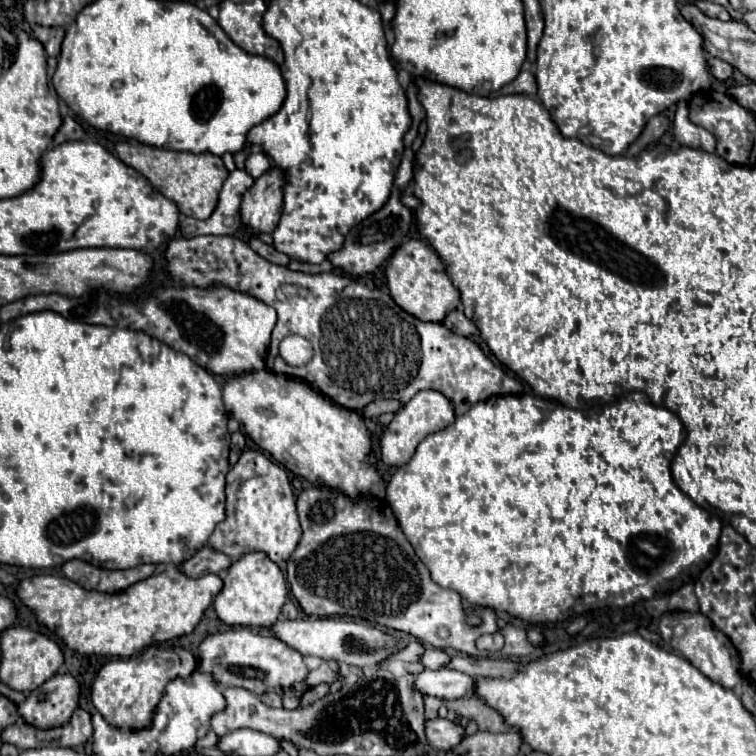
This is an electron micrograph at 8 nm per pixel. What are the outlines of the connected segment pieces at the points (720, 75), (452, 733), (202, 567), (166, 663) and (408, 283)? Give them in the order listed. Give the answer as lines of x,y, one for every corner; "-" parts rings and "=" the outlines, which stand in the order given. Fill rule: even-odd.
706,55
706,63
708,63
710,75
716,77
718,81
726,81
726,79
732,77
732,71
734,71
734,69
732,69
732,65
728,65
726,61
722,61
722,59
718,59
718,57
=
448,719
426,721
426,741
436,751
450,751
464,739
464,729
=
202,547
194,557
190,557
186,563
182,563
180,571
188,577
202,577
208,573
222,575
232,565
232,559
212,547
=
152,645
146,651
128,657
108,661
94,685
92,685
92,703
96,711
116,729
148,729
152,725
154,709
158,707
166,685
174,677
188,677
196,669
196,657
186,655
186,665
182,665
180,657
174,649
166,649
162,645
=
408,239
402,245
398,245
392,253
392,257
386,263
384,277
390,289
390,297
398,307
402,307
406,313
418,317
420,321
434,321
440,323
444,315
460,303
458,289
452,285
450,277
446,275
444,263
440,257
420,239

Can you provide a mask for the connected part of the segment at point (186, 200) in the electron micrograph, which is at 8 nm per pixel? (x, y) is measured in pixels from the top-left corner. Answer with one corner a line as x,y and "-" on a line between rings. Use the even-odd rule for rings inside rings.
120,141
114,145
116,157
142,173
166,199
174,201
180,213
196,219
208,219
218,203
218,193
228,177
228,171
220,157
204,153
204,155
192,155
192,153
178,153
178,151
166,151
158,147
150,147
144,143
126,143

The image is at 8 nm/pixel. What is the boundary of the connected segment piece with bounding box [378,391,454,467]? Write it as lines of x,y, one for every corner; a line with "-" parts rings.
438,391
416,393
394,415
394,419
388,423
388,427
382,431
382,437
378,441
382,461
386,465
394,465
394,467
404,465
414,455
414,449
416,449
418,441
422,441
422,437
426,437
430,433
436,433
438,429
444,429
446,425
450,425
450,421
454,421
454,407
452,407
452,403
442,393
438,393

